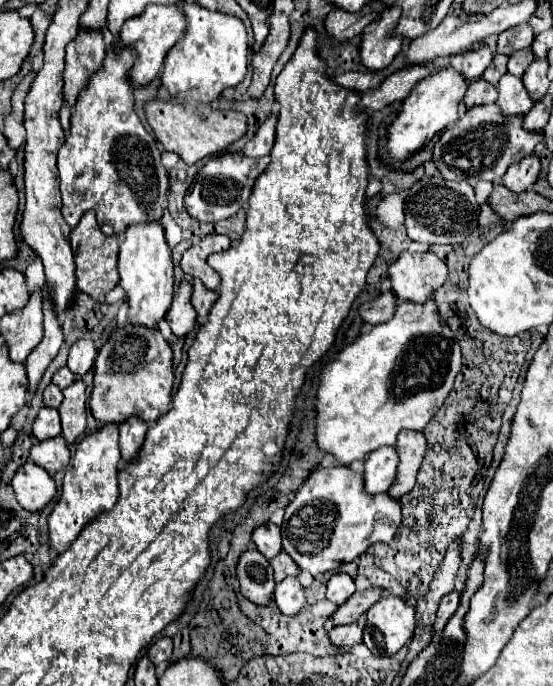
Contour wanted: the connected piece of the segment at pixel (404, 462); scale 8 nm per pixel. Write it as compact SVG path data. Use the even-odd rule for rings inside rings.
M399 432L395 450L399 456L397 478L393 482L393 488L387 490L387 494L393 500L401 500L401 496L405 496L415 486L415 478L427 450L427 440L421 432Z

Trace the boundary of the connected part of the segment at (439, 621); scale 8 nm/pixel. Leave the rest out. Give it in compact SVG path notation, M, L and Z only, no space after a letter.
M453 590L453 592L449 592L449 594L445 594L441 598L439 610L437 610L437 618L435 618L435 624L433 624L435 632L441 632L441 628L445 628L445 624L449 622L449 618L457 610L457 606L459 606L459 592L457 590Z

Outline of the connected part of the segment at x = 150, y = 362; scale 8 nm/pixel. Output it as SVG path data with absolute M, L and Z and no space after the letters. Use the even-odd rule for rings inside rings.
M129 328L115 332L105 346L99 350L99 356L95 360L95 386L91 394L91 414L101 424L123 424L119 426L119 448L125 462L131 462L137 458L141 444L145 440L145 432L149 422L155 422L159 416L163 416L169 410L171 404L171 390L173 390L173 352L167 340L159 332L149 332L149 328Z

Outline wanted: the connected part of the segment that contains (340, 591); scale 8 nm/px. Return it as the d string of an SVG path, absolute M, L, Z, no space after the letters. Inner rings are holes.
M337 572L327 582L327 598L337 606L347 602L353 592L355 592L355 584L353 584L353 578L349 574Z

